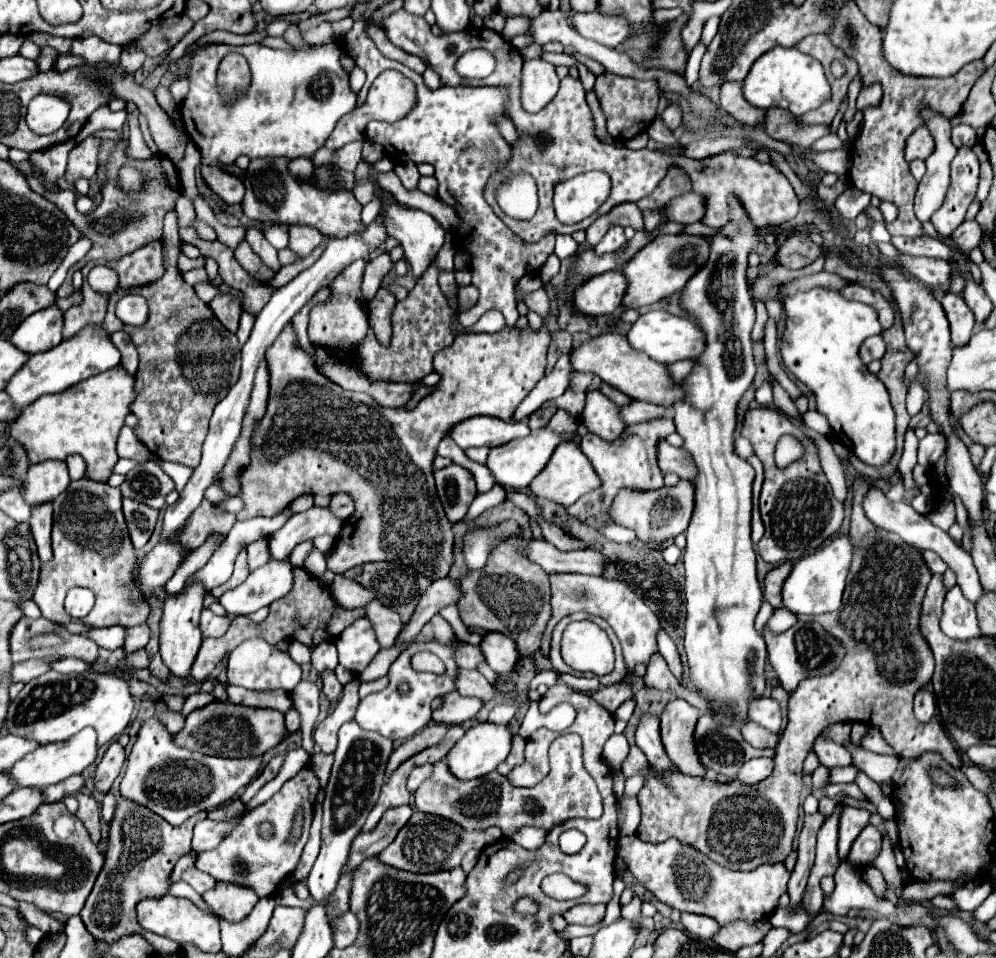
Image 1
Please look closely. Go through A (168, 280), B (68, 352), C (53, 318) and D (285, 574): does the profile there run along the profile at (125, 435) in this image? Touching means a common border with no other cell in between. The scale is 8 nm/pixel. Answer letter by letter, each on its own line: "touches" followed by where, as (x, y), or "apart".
A: touches (142, 442)
B: apart
C: apart
D: apart

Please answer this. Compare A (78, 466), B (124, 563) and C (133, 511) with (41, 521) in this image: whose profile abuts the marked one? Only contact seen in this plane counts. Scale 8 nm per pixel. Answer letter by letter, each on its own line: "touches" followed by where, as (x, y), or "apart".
A: apart
B: touches (51, 534)
C: apart

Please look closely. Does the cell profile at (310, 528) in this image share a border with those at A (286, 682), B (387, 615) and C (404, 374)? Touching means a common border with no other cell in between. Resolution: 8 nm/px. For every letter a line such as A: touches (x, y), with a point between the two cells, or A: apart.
A: apart
B: apart
C: apart

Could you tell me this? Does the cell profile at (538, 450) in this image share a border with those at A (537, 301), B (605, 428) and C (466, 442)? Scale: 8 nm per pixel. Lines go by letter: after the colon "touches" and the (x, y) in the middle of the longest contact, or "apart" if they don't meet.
A: apart
B: apart
C: touches (510, 440)

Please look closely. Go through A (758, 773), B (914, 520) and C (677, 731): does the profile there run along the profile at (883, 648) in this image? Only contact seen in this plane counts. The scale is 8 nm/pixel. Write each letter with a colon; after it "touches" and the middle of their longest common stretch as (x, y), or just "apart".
A: touches (759, 781)
B: touches (883, 529)
C: touches (691, 775)

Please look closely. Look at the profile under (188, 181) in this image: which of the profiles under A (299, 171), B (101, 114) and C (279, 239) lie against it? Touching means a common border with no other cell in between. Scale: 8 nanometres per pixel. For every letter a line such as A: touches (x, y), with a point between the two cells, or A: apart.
A: apart
B: apart
C: apart

